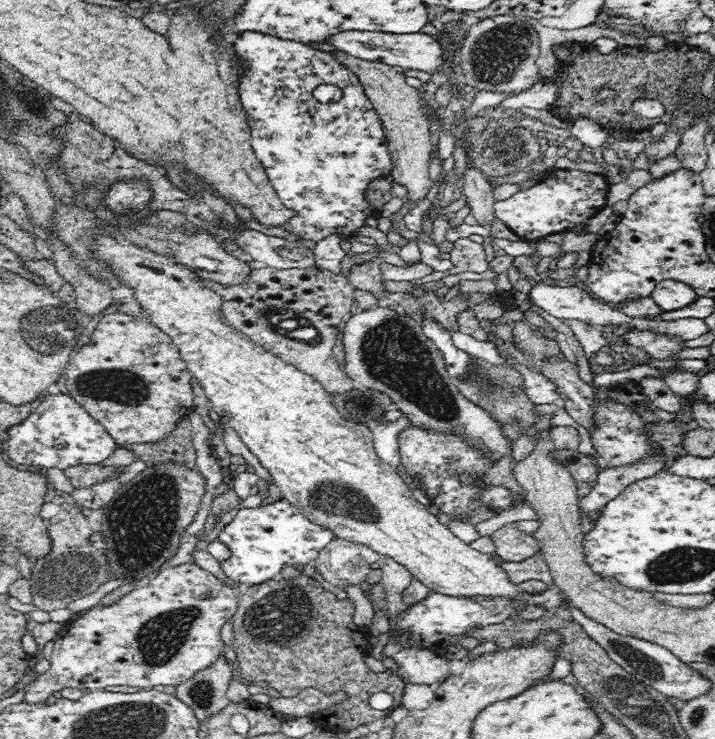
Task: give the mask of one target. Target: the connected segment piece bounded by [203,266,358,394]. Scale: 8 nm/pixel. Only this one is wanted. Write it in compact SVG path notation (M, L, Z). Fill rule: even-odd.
M316 266L286 270L264 268L248 276L242 284L220 284L212 279L204 279L203 283L222 297L221 311L232 327L277 358L313 376L330 394L344 394L358 387L338 367L332 351L336 346L338 324L342 324L342 318L355 301L355 288L344 275ZM300 326L314 327L318 337L311 341L287 338L286 332Z

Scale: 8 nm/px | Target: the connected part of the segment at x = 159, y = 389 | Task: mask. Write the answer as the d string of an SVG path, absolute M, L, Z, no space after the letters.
M119 311L108 312L98 322L98 326L94 328L92 336L90 336L90 344L83 345L74 355L65 367L65 380L69 395L78 404L85 408L90 416L93 416L102 426L106 429L106 432L119 444L120 447L126 447L127 445L136 443L153 443L165 439L170 431L173 431L178 422L182 418L189 415L193 409L192 399L194 393L192 393L192 387L190 386L190 379L192 374L187 367L186 361L182 360L181 353L178 347L173 343L170 336L166 335L162 330L159 330L156 326L153 326L148 318L138 318L137 316L130 316Z

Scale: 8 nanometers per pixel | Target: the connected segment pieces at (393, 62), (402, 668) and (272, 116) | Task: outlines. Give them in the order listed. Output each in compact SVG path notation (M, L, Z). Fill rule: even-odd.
M344 31L330 36L326 42L333 44L340 51L358 58L380 61L401 70L412 68L412 70L433 73L437 72L440 64L444 62L444 53L440 43L434 36L422 32L393 35L392 33L374 31Z
M418 646L402 648L394 654L393 658L398 663L396 675L406 685L422 684L436 689L450 675L449 660L436 655L427 648Z
M259 32L239 33L233 39L236 56L245 66L237 90L252 128L254 154L260 164L264 164L268 179L284 207L298 216L298 220L290 220L286 228L298 228L302 236L315 241L332 234L349 239L358 228L367 226L368 217L380 219L380 212L365 200L365 191L373 180L388 176L393 167L392 159L381 119L357 76L340 64L332 52L320 51L300 42ZM320 84L338 86L342 90L341 99L326 104L317 101L312 91Z

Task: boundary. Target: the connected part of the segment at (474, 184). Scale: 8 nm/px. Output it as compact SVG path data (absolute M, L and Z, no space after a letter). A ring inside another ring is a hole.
M468 165L463 176L463 195L468 200L472 216L478 225L490 228L494 215L493 188L482 171Z

